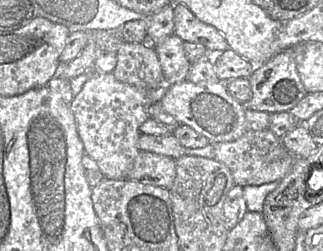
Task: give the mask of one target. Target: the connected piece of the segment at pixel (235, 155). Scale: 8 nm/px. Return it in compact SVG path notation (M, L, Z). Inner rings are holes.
M269 129L247 130L240 138L214 145L214 159L226 165L235 185L240 187L259 186L280 182L291 169L296 157L291 154Z

